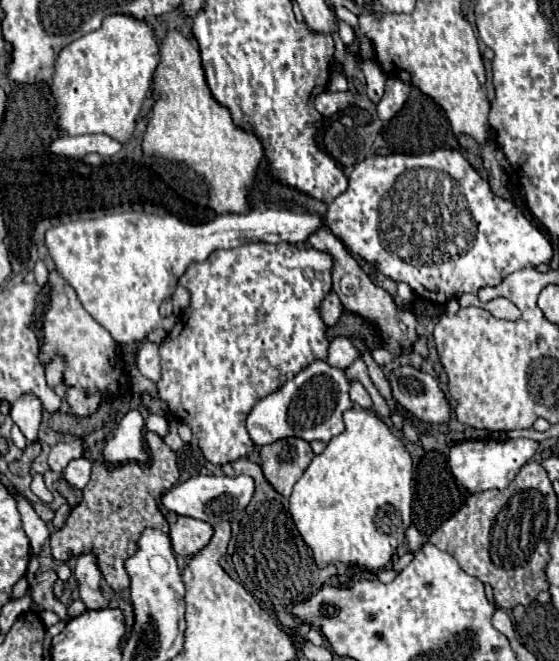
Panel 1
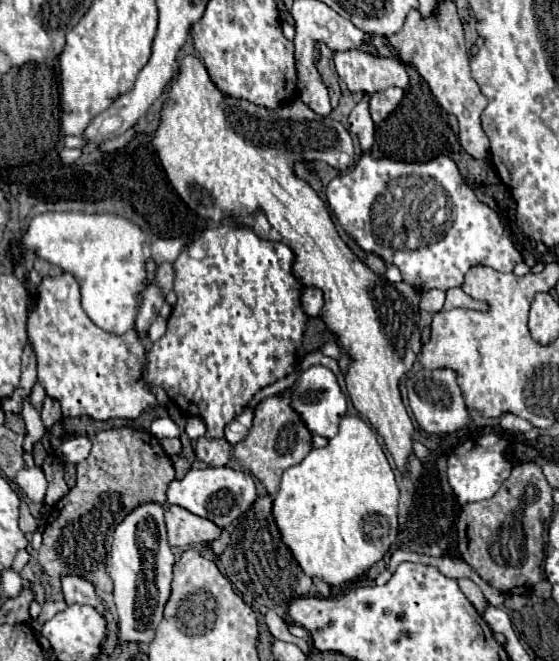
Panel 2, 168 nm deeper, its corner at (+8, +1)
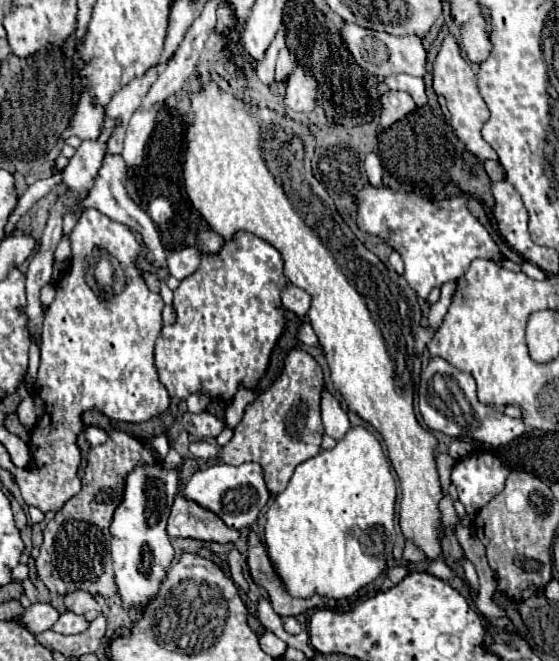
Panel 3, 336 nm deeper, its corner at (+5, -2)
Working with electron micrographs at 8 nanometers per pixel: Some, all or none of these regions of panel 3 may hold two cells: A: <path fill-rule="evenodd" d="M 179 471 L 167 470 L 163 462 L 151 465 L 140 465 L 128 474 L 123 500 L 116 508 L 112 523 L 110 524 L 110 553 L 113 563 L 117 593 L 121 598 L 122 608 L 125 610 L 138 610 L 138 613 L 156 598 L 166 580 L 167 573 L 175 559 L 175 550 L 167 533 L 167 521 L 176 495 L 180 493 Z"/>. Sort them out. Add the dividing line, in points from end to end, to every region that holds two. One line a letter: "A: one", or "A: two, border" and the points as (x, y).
A: one

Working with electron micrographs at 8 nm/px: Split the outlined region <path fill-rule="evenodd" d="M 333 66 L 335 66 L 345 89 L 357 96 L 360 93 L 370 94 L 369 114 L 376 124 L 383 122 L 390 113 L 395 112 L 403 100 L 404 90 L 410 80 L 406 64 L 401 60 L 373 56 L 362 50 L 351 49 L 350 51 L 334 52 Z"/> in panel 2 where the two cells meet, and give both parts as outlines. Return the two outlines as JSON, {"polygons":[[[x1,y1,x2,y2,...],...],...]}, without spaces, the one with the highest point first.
{"polygons":[[[362,50,334,52,333,66,343,87,357,96,394,86,405,90,410,80,401,60,373,56]],[[396,86,370,94,368,107,373,122,379,124,383,122,390,113,395,112,397,106,402,102,403,96,404,90]]]}

